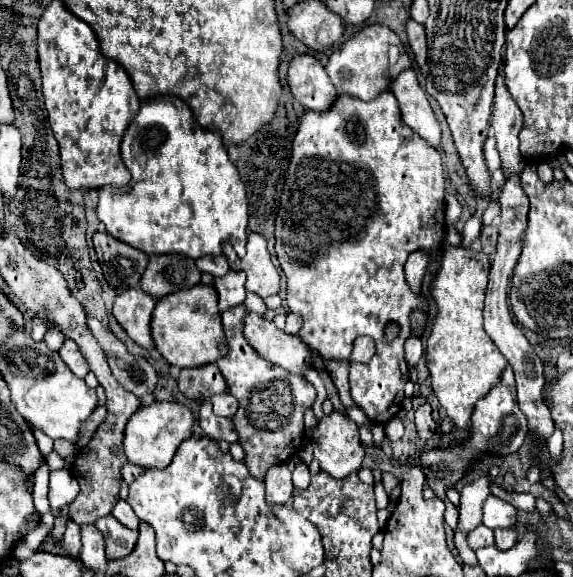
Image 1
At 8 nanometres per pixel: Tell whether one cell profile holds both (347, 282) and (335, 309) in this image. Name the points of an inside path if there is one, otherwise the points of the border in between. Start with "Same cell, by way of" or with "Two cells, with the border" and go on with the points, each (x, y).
Same cell, by way of (331, 306)

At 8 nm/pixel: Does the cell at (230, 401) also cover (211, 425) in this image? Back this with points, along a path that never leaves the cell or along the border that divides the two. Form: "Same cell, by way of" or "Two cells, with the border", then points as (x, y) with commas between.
Two cells, with the border (209, 401), (212, 403), (213, 411), (215, 412), (216, 416), (232, 419)

